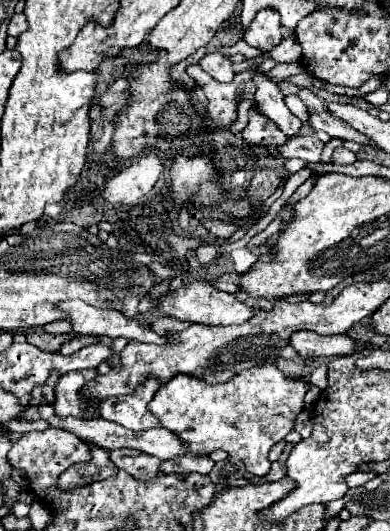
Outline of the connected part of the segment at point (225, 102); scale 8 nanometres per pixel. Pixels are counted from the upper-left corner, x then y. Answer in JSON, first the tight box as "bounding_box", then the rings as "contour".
{"bounding_box":[185,64,249,130],"contour":[[[191,64],[185,68],[185,72],[199,84],[199,88],[203,88],[209,104],[207,104],[207,116],[215,121],[220,130],[229,127],[229,124],[237,118],[237,104],[235,104],[235,90],[239,84],[243,84],[245,80],[249,80],[249,74],[237,72],[233,82],[217,82],[215,78],[207,76],[207,72],[203,72],[199,68],[199,64]]]}

